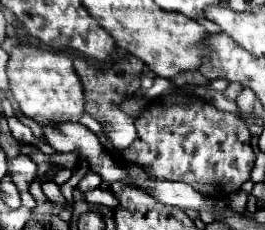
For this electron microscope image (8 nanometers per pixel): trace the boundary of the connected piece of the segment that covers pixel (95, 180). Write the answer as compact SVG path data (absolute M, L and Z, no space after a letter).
M87 171L87 173L81 177L81 181L79 181L77 189L79 189L79 191L83 191L83 193L87 193L87 191L93 191L93 189L97 189L101 183L103 183L103 179L101 179L97 173L93 173L93 171Z

